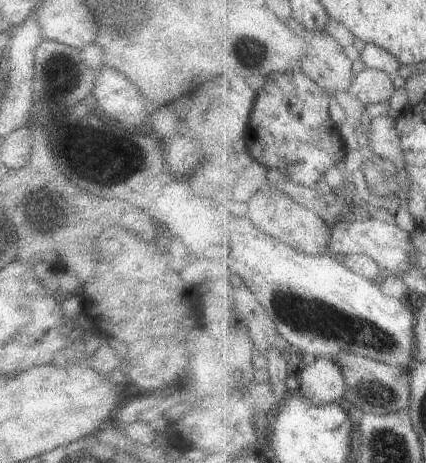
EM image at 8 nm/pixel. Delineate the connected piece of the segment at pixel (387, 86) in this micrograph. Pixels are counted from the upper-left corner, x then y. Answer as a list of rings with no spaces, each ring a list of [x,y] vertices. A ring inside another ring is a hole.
[[[364,68],[354,75],[347,90],[364,105],[384,103],[384,101],[389,101],[397,91],[392,80],[393,76],[386,71]]]

